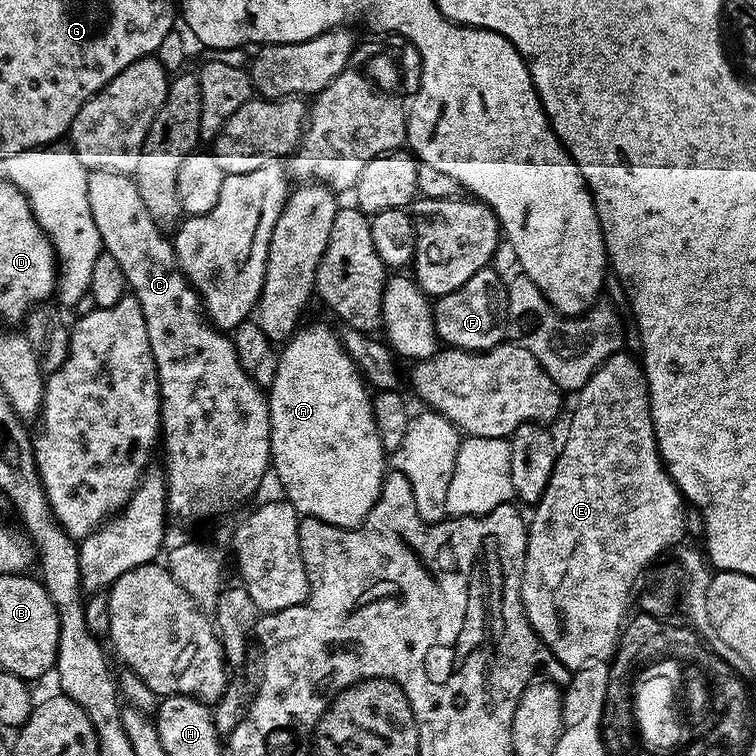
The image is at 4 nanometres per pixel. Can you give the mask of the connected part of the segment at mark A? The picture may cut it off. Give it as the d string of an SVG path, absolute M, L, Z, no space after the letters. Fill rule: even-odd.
M312 324L301 327L292 335L292 339L287 341L279 349L280 361L278 362L278 374L274 374L274 382L272 387L267 389L268 409L270 410L270 446L272 447L272 455L270 457L271 467L274 469L274 476L280 479L280 484L284 487L283 495L289 504L296 507L296 511L301 517L313 516L327 524L333 524L339 528L356 528L364 519L366 514L370 514L370 510L374 506L374 502L378 502L380 491L384 485L386 475L386 453L382 442L378 438L378 426L376 425L376 415L372 409L374 399L373 393L370 391L369 385L363 376L360 375L358 366L352 361L351 354L344 349L344 341L332 328L327 328L324 324Z

